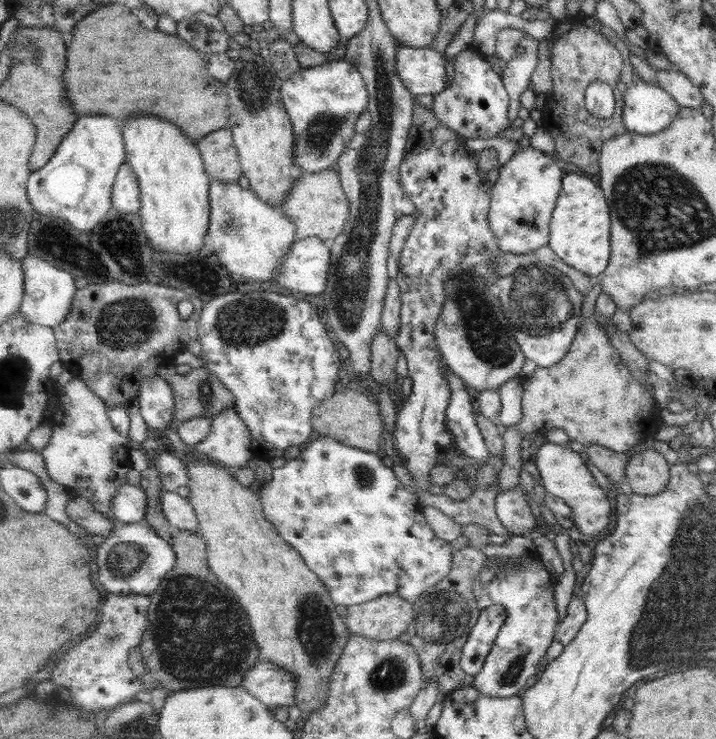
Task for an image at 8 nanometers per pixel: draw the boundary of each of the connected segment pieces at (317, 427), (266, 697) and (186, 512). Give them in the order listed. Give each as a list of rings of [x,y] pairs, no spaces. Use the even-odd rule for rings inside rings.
[[[345,387],[344,392],[336,392],[333,396],[316,408],[313,416],[313,430],[319,436],[331,436],[343,444],[366,452],[378,453],[383,436],[383,420],[380,405],[375,404],[369,396],[360,391]]]
[[[260,660],[246,674],[242,686],[268,707],[296,705],[296,676],[273,661]]]
[[[163,490],[162,507],[167,520],[177,528],[198,533],[200,522],[189,497],[179,496],[177,492]]]

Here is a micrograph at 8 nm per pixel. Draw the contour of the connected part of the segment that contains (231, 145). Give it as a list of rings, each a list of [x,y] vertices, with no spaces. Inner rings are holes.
[[[219,129],[197,143],[211,178],[235,182],[244,174],[231,129]]]

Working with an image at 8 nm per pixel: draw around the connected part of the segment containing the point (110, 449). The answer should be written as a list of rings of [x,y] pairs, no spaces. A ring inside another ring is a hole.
[[[75,376],[67,381],[61,388],[59,399],[59,410],[63,414],[55,416],[55,426],[51,442],[41,450],[49,477],[59,485],[62,485],[71,496],[84,496],[88,498],[96,510],[103,514],[113,516],[111,510],[114,498],[119,489],[127,483],[127,474],[133,468],[129,462],[127,450],[129,450],[129,438],[119,433],[109,417],[109,404],[102,399],[93,389],[89,388],[86,381]]]

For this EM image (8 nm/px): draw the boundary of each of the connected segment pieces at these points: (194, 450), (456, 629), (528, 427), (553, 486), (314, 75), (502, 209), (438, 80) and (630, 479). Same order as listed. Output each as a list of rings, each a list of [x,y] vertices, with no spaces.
[[[235,407],[228,408],[225,412],[212,420],[212,430],[208,438],[203,443],[197,445],[187,445],[181,438],[178,430],[166,432],[166,438],[173,446],[173,453],[184,458],[199,457],[213,461],[221,466],[235,466],[235,468],[247,467],[249,460],[255,460],[253,449],[251,448],[251,434],[247,430],[247,424],[241,420],[239,412]]]
[[[467,546],[453,552],[452,569],[439,584],[421,595],[414,603],[416,619],[407,630],[411,643],[422,660],[425,681],[439,683],[441,696],[457,691],[462,684],[472,684],[473,676],[467,674],[460,665],[465,643],[480,617],[474,584],[477,576],[485,570],[489,558],[480,548]]]
[[[595,319],[582,322],[569,350],[557,364],[547,368],[537,366],[530,378],[525,380],[522,405],[523,420],[517,424],[517,427],[509,427],[508,432],[504,435],[506,455],[504,467],[500,472],[500,482],[496,485],[497,492],[499,490],[513,490],[521,482],[519,474],[523,468],[523,460],[521,460],[523,436],[520,434],[559,429],[563,440],[579,443],[585,448],[591,446],[591,443],[597,443],[597,446],[612,452],[625,453],[639,439],[653,437],[655,431],[663,426],[658,408],[655,407],[650,394],[639,381],[630,375],[627,367],[622,363],[618,350],[610,344],[609,336]]]
[[[546,442],[539,449],[536,465],[546,494],[561,499],[571,509],[572,524],[580,534],[595,538],[595,534],[601,534],[607,528],[609,512],[611,512],[609,502],[607,502],[603,490],[593,480],[593,476],[587,472],[583,460],[575,452],[571,452],[565,446]]]
[[[330,58],[325,64],[302,68],[282,83],[285,100],[296,140],[296,165],[305,173],[331,169],[337,164],[347,145],[358,133],[357,119],[369,110],[370,92],[361,72],[347,59]]]
[[[532,147],[517,150],[501,167],[493,183],[489,224],[502,252],[527,254],[550,243],[550,225],[559,200],[562,178],[556,156]]]
[[[400,45],[397,66],[399,78],[415,95],[439,94],[448,87],[446,61],[444,53],[429,47]]]
[[[643,450],[631,456],[625,468],[624,489],[635,496],[662,492],[669,480],[669,465],[655,450]]]

